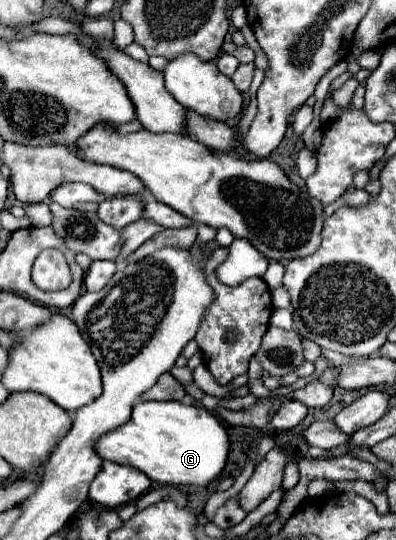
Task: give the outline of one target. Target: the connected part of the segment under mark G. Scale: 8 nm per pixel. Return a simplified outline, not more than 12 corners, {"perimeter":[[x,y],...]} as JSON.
{"perimeter":[[138,402],[104,460],[204,488],[230,438],[204,406]]}

